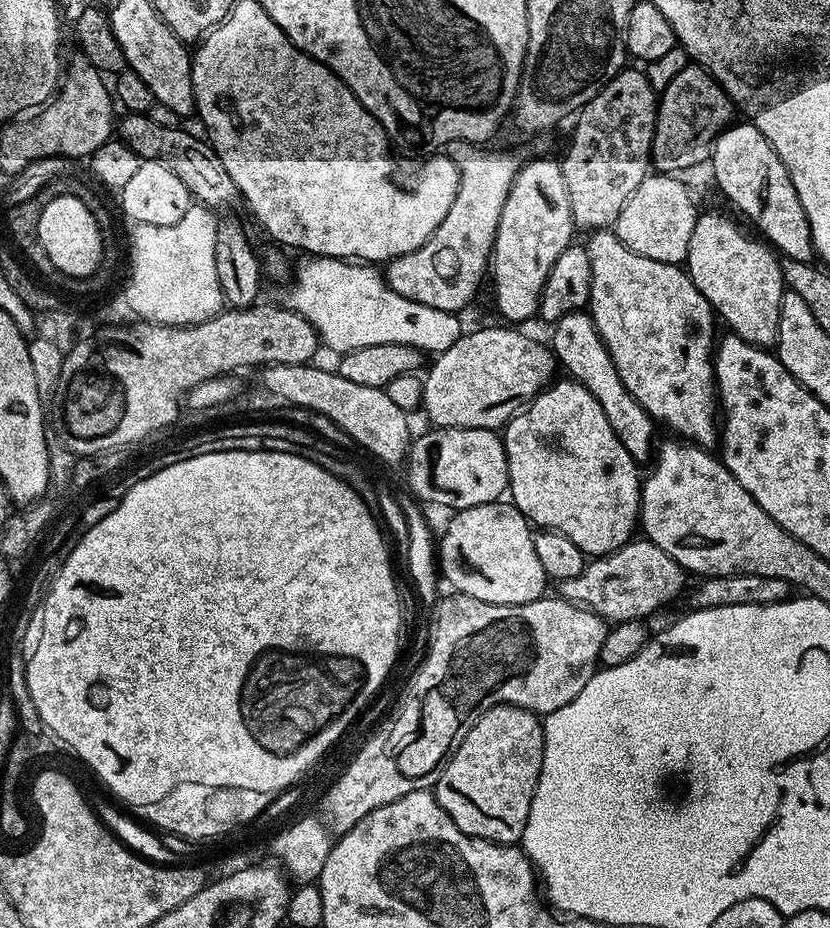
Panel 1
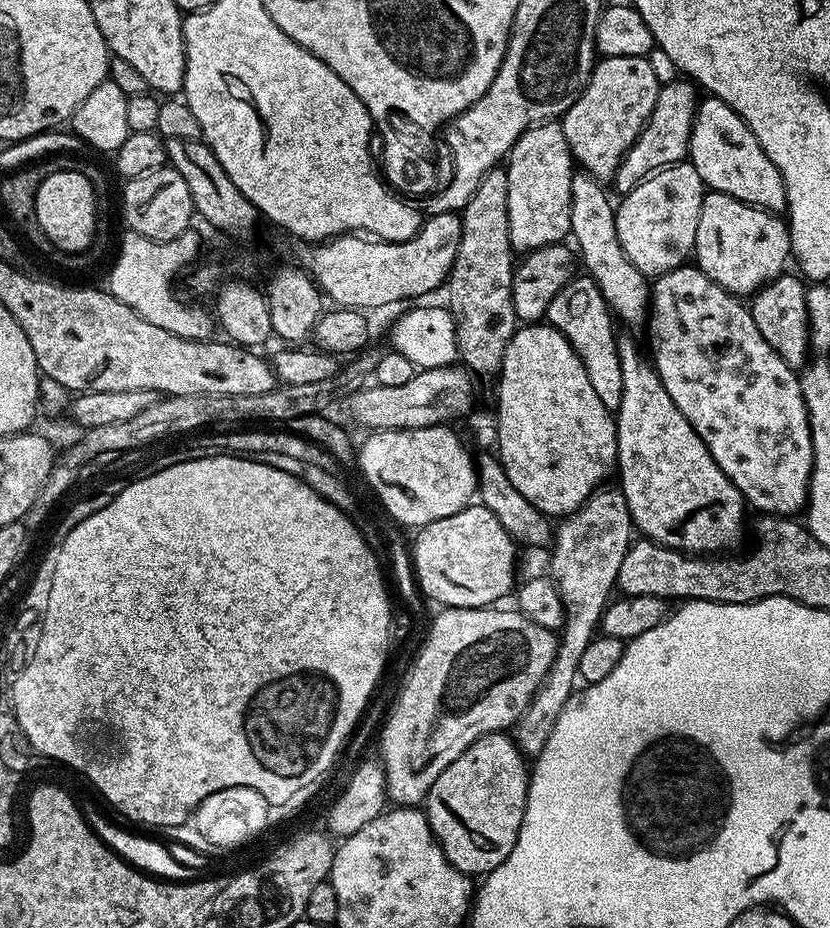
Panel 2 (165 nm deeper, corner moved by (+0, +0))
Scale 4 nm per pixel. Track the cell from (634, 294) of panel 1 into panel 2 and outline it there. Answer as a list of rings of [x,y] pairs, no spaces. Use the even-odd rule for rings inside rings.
[[[583,170],[573,171],[572,181],[570,182],[570,194],[572,195],[572,201],[570,202],[570,226],[572,230],[570,236],[571,239],[576,239],[576,244],[574,243],[575,251],[578,253],[583,267],[584,264],[588,267],[585,268],[587,275],[596,281],[598,290],[608,304],[609,309],[614,313],[615,319],[617,321],[625,320],[628,324],[643,325],[650,311],[650,284],[646,277],[624,256],[624,251],[618,242],[618,234],[616,233],[616,210],[613,201],[608,201],[604,188],[605,185],[594,179],[588,172]]]

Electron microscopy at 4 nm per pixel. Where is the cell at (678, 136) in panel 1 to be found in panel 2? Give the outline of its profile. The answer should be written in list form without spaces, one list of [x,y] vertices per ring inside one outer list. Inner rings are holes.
[[[677,78],[669,84],[660,85],[653,112],[644,123],[644,128],[634,143],[628,148],[627,154],[622,158],[616,171],[614,185],[616,184],[620,194],[634,190],[640,181],[652,175],[653,172],[659,172],[662,168],[670,168],[687,157],[698,103],[696,92],[698,93],[697,85],[684,78]]]

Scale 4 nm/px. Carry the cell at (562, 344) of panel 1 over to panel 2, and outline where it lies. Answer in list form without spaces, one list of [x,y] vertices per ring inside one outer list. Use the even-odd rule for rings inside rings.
[[[587,274],[573,275],[572,281],[562,286],[558,294],[554,294],[546,320],[564,335],[566,342],[570,342],[574,354],[582,358],[582,366],[586,366],[586,375],[590,377],[590,386],[594,386],[602,406],[606,406],[614,414],[622,402],[622,366],[618,363],[616,345],[618,334],[612,326],[613,313],[602,298],[596,281]]]

